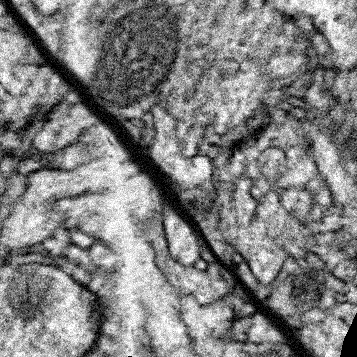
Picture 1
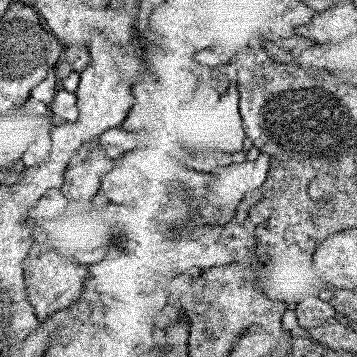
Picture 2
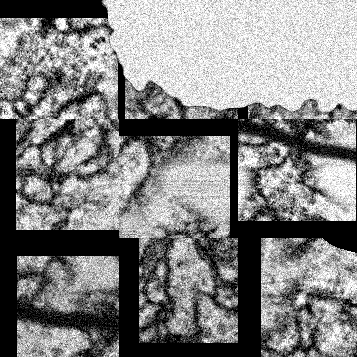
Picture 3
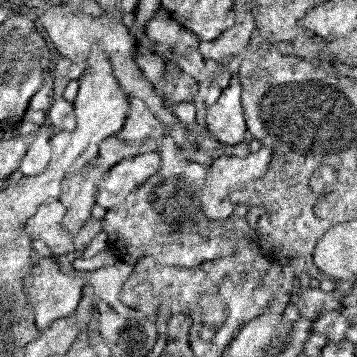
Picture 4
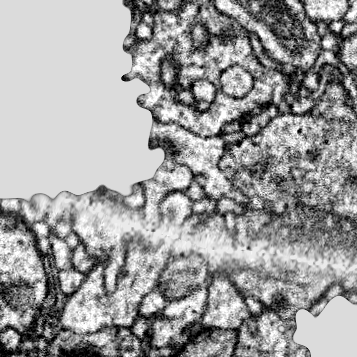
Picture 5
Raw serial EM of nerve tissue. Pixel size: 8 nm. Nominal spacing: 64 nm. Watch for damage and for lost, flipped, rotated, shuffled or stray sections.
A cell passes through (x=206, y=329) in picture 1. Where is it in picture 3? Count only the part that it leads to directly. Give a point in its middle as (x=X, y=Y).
(x=276, y=315)

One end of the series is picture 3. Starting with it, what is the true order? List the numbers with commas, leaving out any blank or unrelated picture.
3, 2, 4, 1, 5

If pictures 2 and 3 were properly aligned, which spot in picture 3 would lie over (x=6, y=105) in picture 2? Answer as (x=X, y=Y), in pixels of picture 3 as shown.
(x=56, y=126)

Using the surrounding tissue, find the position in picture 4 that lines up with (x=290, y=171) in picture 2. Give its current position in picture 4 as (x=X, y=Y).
(x=291, y=163)

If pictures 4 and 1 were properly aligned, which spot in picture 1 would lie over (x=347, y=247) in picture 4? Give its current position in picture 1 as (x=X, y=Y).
(x=276, y=49)

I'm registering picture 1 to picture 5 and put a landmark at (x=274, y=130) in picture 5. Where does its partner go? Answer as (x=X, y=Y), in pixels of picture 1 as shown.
(x=234, y=114)

